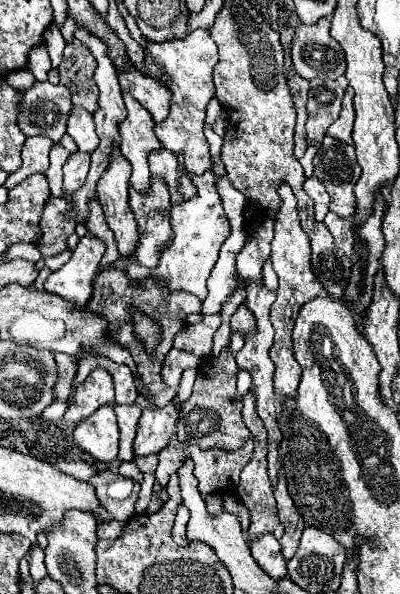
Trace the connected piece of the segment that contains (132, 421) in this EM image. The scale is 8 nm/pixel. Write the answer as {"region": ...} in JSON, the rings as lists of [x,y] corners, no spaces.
{"region":[[[116,405],[116,415],[118,415],[118,425],[120,425],[120,461],[132,461],[134,451],[132,443],[136,437],[136,425],[142,415],[142,409],[138,405]]]}

